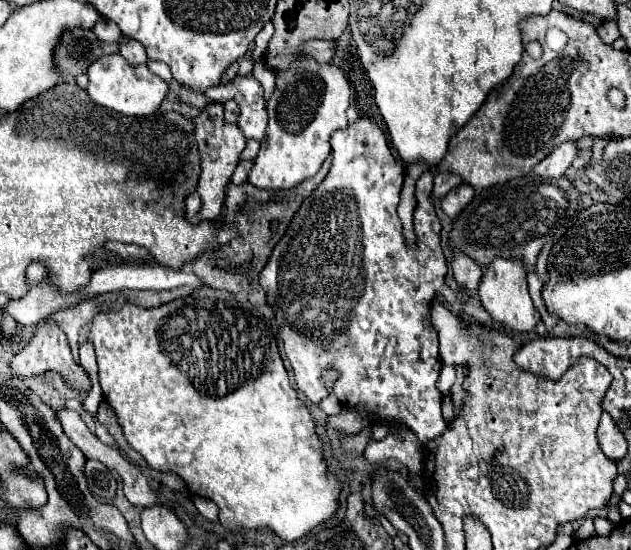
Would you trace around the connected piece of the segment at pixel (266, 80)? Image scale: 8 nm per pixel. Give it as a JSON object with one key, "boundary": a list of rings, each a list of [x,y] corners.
{"boundary":[[[258,60],[258,62],[254,64],[252,76],[262,84],[262,88],[264,88],[264,98],[266,98],[266,100],[270,100],[270,98],[272,98],[272,94],[274,94],[274,90],[276,90],[276,80],[274,80],[272,70],[268,70],[268,68],[264,66],[264,62],[262,62],[262,60]]]}

